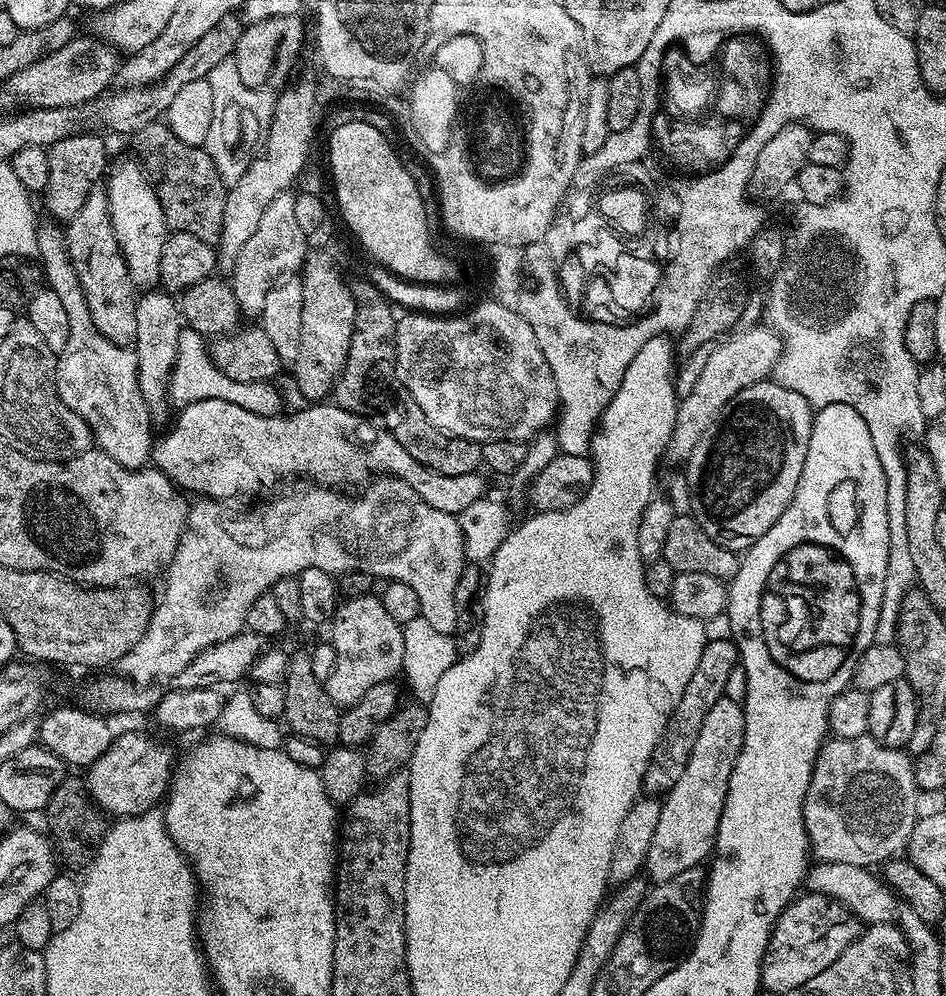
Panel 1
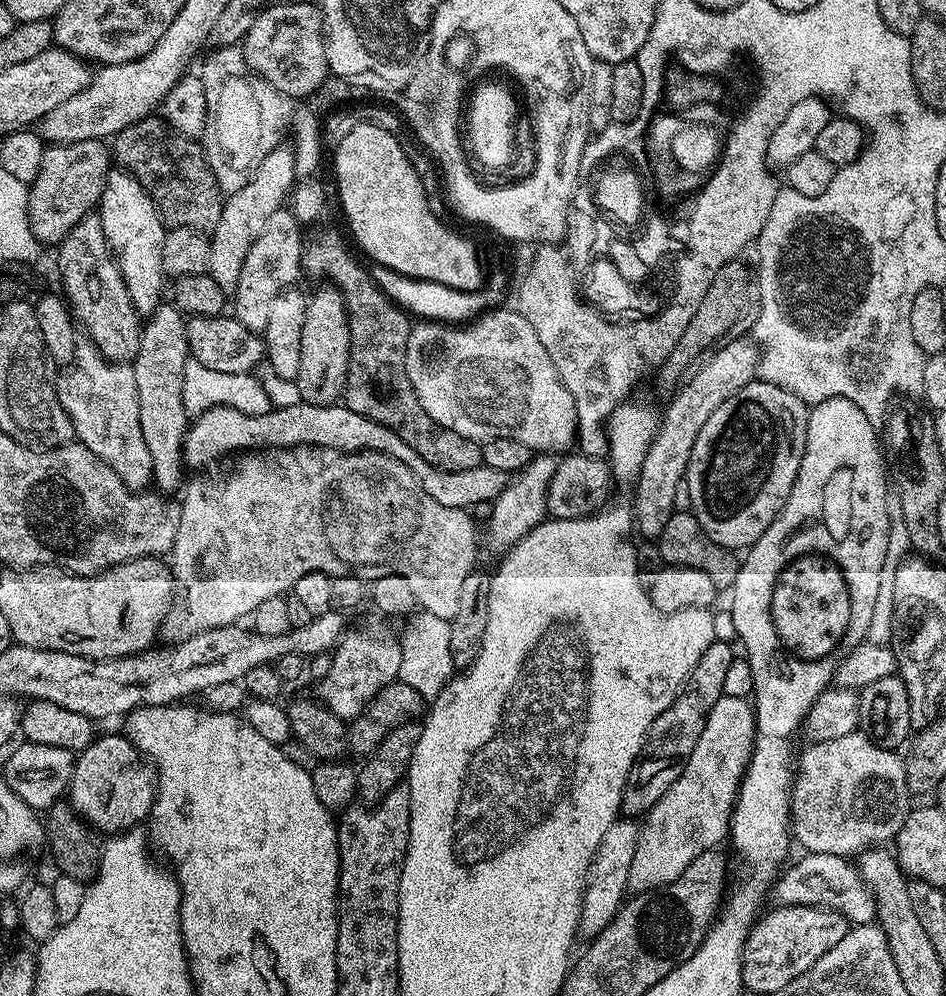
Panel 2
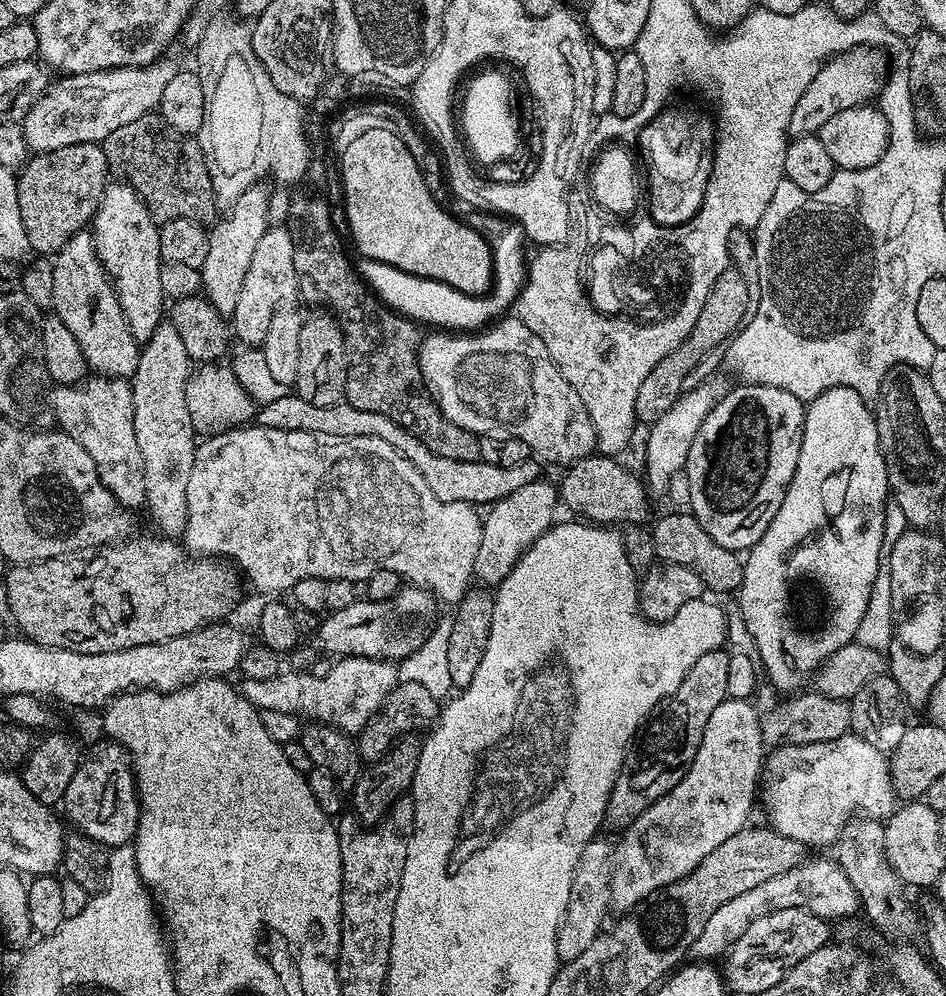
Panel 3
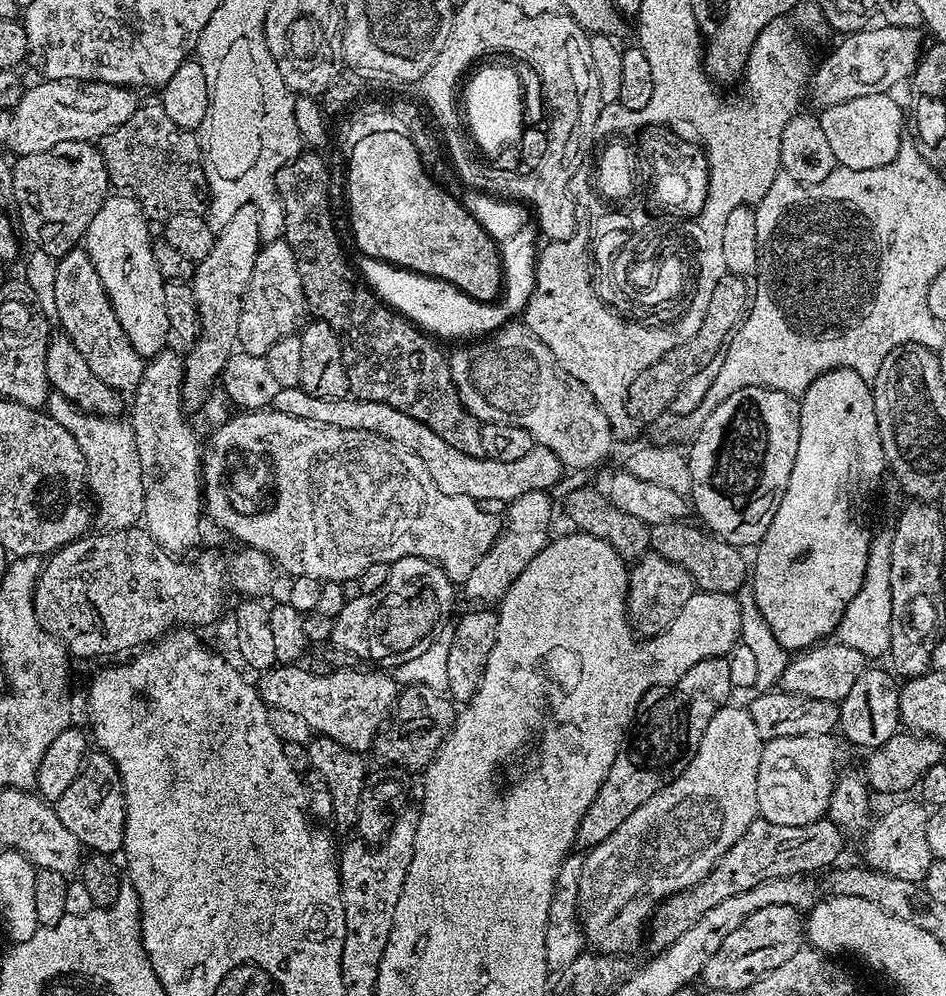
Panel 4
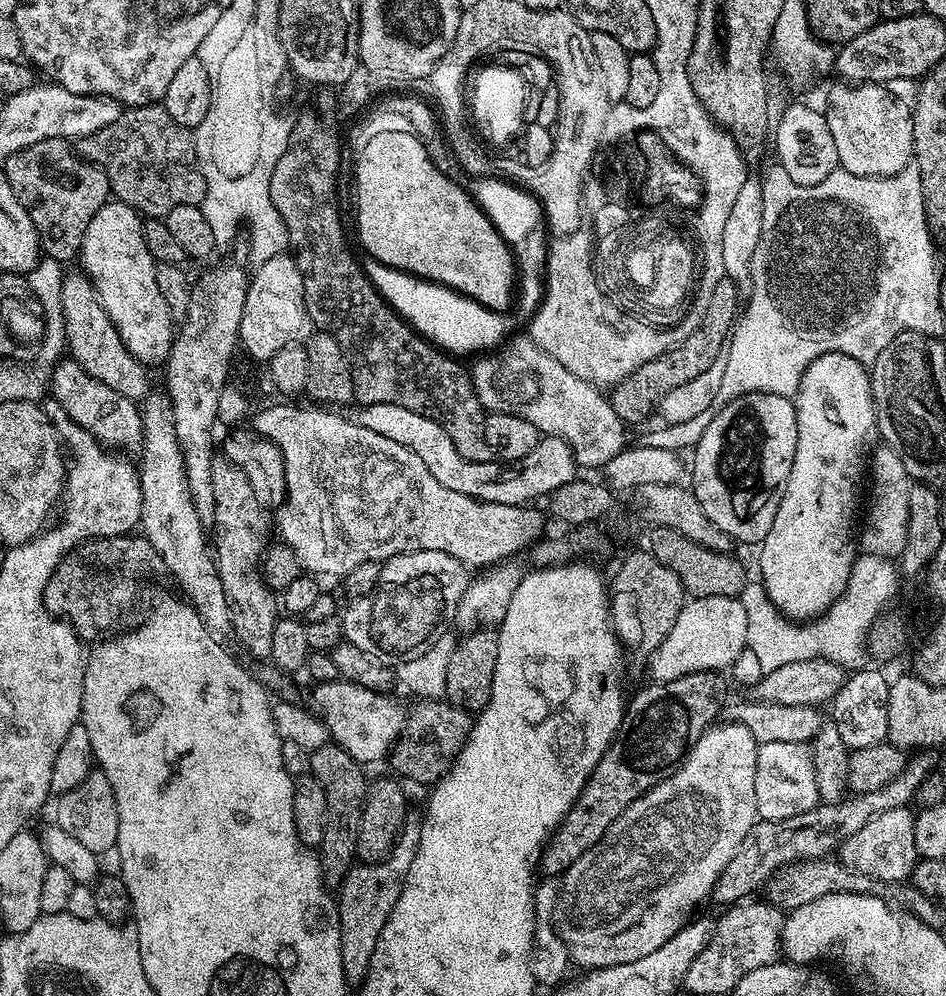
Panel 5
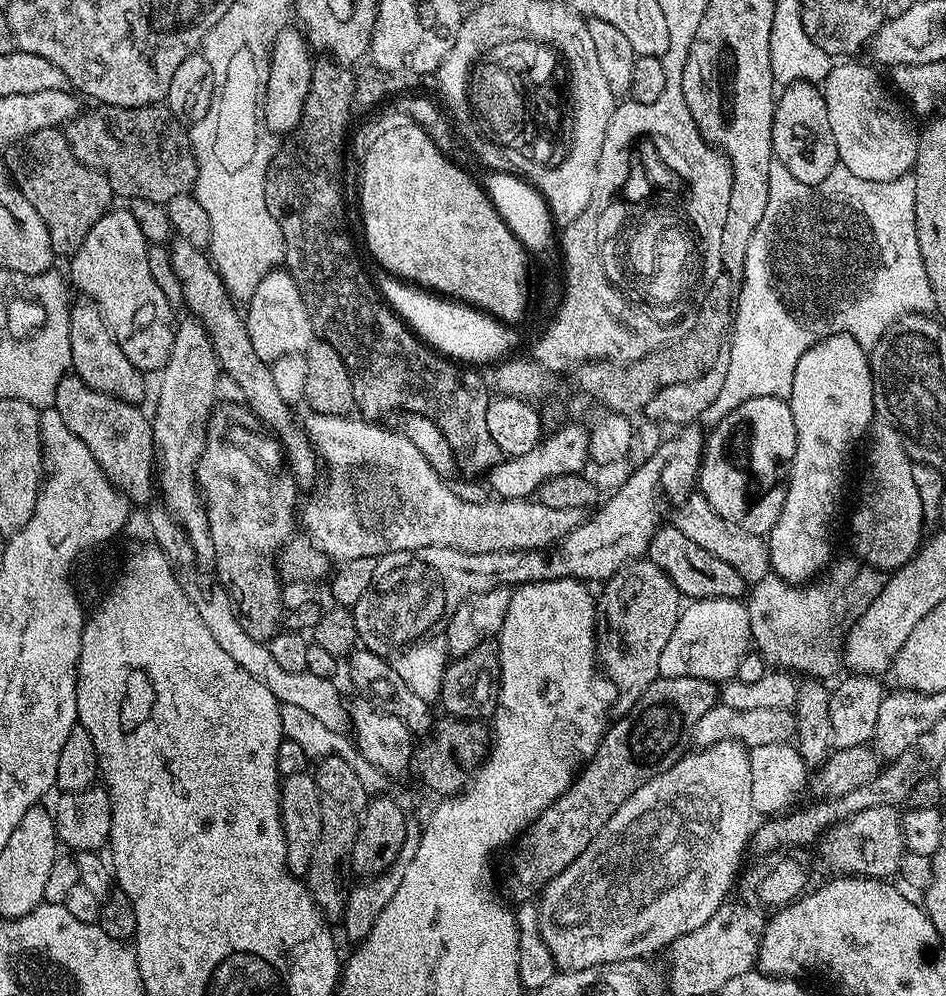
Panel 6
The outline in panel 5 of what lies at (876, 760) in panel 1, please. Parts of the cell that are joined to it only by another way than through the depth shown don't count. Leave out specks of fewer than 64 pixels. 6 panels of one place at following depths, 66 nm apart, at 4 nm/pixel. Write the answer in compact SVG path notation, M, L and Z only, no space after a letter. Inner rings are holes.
M766 742L756 750L756 769L754 770L754 798L756 815L761 820L781 820L794 818L796 814L806 814L806 810L821 803L816 781L816 764L812 761L812 750L808 744L798 742Z

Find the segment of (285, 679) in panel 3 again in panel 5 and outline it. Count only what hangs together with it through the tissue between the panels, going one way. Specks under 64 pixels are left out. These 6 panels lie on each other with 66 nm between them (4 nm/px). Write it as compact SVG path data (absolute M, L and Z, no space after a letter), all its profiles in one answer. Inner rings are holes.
M343 678L325 684L316 684L313 689L311 711L315 712L320 717L320 721L327 726L331 743L346 750L346 754L350 754L350 758L354 758L361 766L369 766L368 764L382 759L383 756L385 759L391 753L406 719L405 709L400 709L399 702L394 697L388 696L392 694L387 691L375 692L373 688L367 688Z

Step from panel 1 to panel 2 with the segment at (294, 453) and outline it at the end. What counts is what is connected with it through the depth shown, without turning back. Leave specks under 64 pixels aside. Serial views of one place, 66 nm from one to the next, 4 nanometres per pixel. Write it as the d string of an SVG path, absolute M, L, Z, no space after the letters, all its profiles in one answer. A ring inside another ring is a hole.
M295 402L285 408L273 407L272 411L257 416L247 416L233 408L218 406L206 410L201 416L189 423L188 433L184 435L184 462L189 469L204 470L207 464L228 456L231 452L243 453L245 450L263 450L266 448L295 448L297 446L315 446L318 448L338 448L349 452L371 450L385 452L398 462L402 462L422 482L426 494L434 498L434 502L442 502L442 506L471 509L471 504L484 504L494 501L508 485L509 473L493 468L479 467L474 470L454 470L447 472L435 468L430 462L423 460L394 430L384 424L374 422L362 414L354 414L354 410L343 406L326 404L305 404Z

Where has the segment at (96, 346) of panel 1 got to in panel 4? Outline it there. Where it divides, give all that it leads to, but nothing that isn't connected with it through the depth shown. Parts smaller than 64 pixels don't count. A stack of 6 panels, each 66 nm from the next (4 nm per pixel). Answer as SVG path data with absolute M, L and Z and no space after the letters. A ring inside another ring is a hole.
M49 391L46 411L50 418L54 418L54 422L66 426L66 430L74 434L74 442L78 442L86 458L86 488L94 501L95 523L100 523L101 529L110 532L137 527L144 514L144 491L140 455L134 443L131 423L124 421L123 424L123 419L120 418L83 412L77 404L71 404L66 398L62 398L62 394L53 391Z

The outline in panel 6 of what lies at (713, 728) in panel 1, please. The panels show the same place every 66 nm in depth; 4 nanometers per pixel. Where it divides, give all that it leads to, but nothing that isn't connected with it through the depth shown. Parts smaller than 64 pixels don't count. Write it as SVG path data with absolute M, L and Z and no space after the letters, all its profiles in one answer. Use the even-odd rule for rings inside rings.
M737 740L689 751L670 770L634 790L614 810L598 838L545 886L538 897L540 929L557 969L573 972L606 962L651 957L651 952L667 949L679 936L702 926L729 899L728 891L737 883L754 831L748 754L749 749Z

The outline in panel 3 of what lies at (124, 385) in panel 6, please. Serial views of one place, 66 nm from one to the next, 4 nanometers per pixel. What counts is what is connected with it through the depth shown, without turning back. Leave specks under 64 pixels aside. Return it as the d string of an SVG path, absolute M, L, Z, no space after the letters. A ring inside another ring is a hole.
M91 231L74 234L66 246L51 261L54 290L50 301L51 311L74 334L89 369L109 378L130 378L138 370L141 345L130 334L122 306L116 297L108 271L96 253Z

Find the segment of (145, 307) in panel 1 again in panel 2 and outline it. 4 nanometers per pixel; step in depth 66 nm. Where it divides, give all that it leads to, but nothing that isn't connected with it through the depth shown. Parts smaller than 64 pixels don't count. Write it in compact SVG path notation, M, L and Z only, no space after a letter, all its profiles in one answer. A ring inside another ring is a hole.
M161 303L143 321L138 354L131 366L138 390L138 422L142 422L142 438L146 438L146 450L150 450L152 484L164 494L176 487L177 491L186 480L184 435L190 417L184 405L184 371L189 359L185 313L175 303Z

